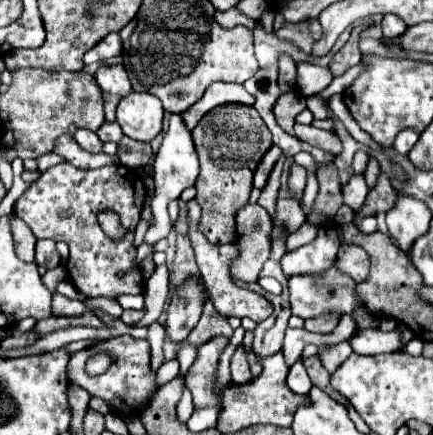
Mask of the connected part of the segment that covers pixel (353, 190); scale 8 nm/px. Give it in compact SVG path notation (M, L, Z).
M352 176L352 180L344 186L344 204L348 204L354 212L360 212L368 194L368 186L364 182L364 176Z

